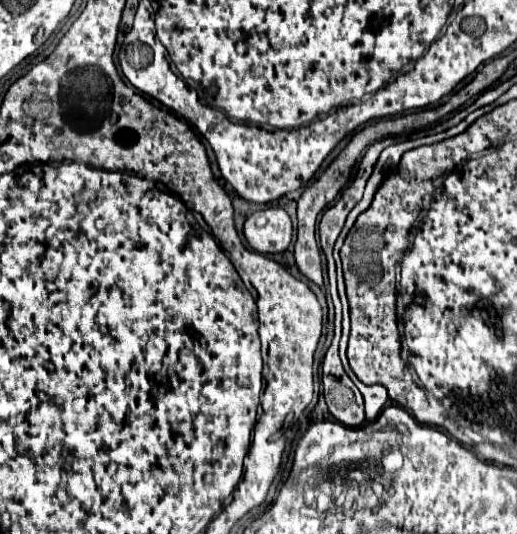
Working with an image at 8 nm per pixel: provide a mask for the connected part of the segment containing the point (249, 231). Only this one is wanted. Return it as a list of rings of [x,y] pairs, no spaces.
[[[265,208],[245,220],[243,234],[247,244],[259,254],[277,254],[287,250],[293,234],[291,218],[283,208]]]

